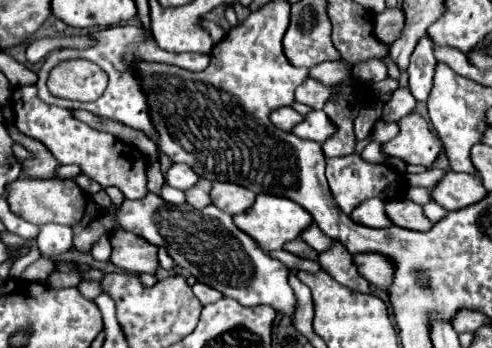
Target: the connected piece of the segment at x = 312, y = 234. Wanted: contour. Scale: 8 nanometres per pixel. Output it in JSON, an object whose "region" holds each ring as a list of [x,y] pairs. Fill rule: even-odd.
{"region":[[[313,222],[309,228],[305,228],[299,238],[305,240],[305,242],[307,242],[313,250],[317,250],[317,252],[323,252],[323,250],[327,250],[327,248],[331,246],[331,238],[325,236],[325,234],[317,228],[315,222]]]}

